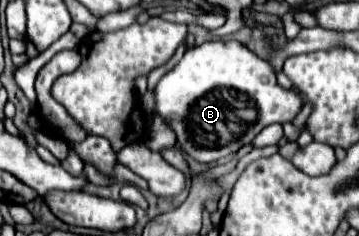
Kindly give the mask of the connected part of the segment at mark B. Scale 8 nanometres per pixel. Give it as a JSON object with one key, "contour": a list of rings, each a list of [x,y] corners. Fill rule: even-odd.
{"contour":[[[233,39],[207,41],[185,51],[175,69],[155,87],[157,113],[177,133],[179,147],[193,159],[209,163],[237,153],[271,123],[291,123],[303,107],[295,89],[283,89],[271,65]]]}

